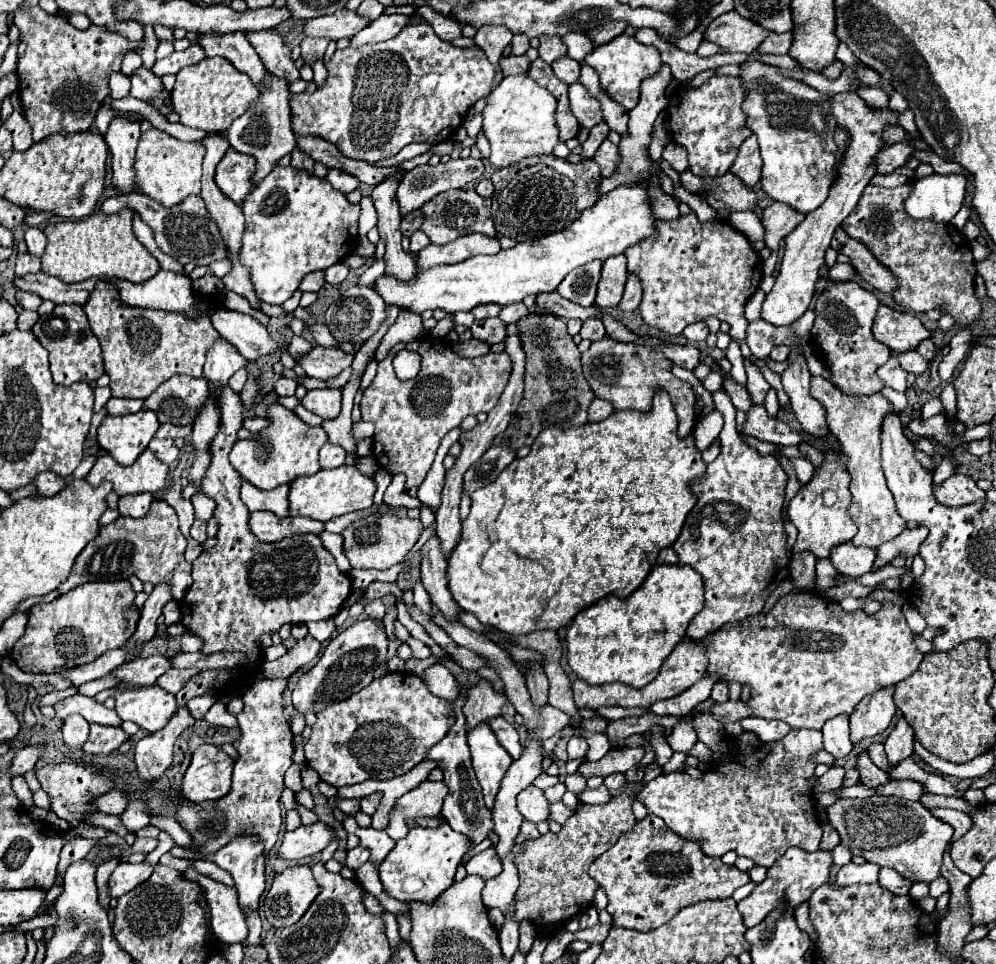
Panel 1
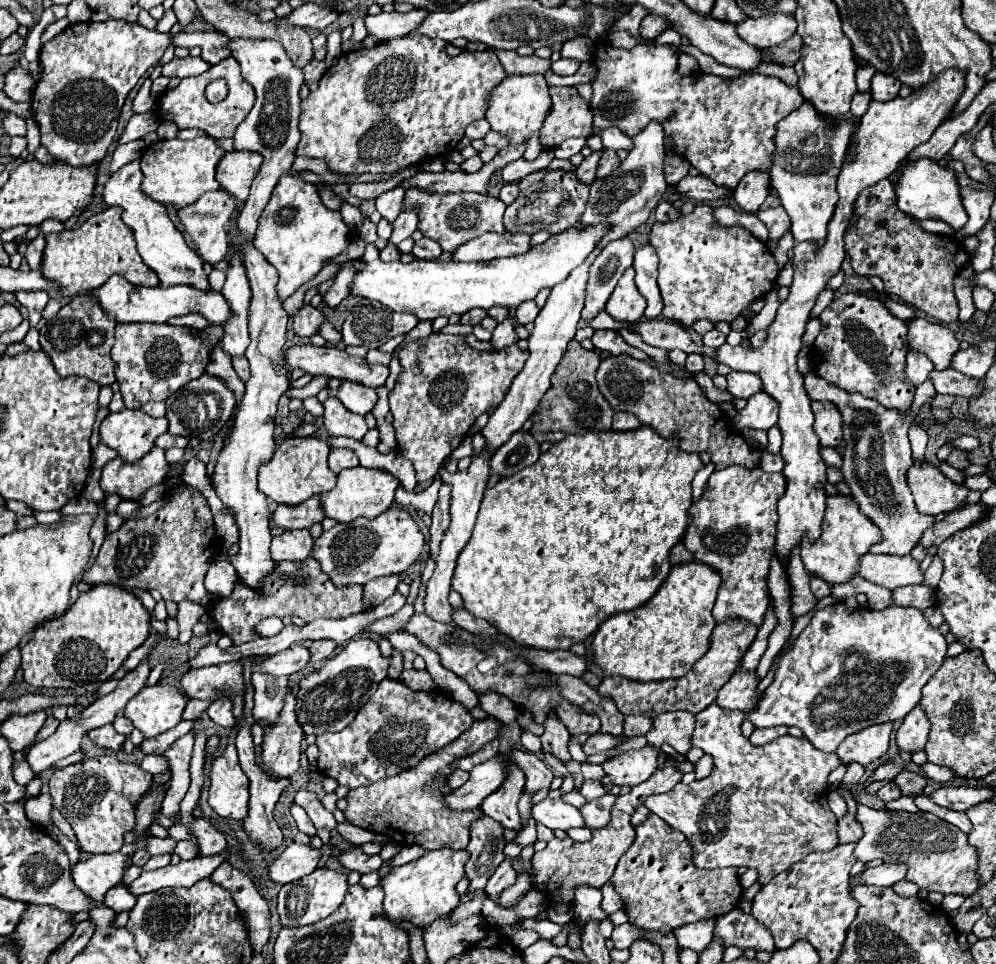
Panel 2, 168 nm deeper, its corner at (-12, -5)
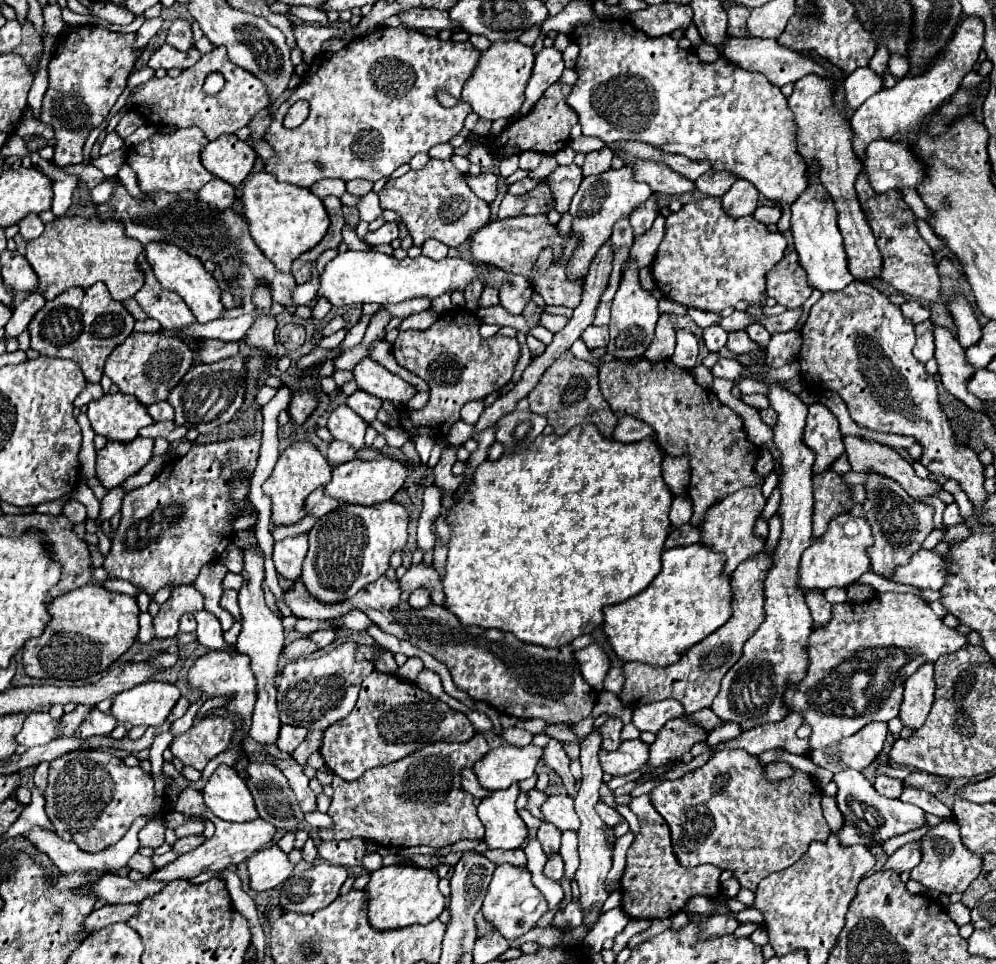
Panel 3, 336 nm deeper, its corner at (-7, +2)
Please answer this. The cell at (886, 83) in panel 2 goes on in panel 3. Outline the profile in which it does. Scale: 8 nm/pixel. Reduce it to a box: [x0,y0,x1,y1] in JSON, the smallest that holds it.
[870,46,890,74]

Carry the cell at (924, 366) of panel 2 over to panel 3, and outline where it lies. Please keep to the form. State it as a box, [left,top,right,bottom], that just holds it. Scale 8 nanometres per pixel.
[914,320,934,362]

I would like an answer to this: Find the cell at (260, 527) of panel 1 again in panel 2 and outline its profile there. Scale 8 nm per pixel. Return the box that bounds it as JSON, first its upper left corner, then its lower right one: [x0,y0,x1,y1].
[271,529,313,561]

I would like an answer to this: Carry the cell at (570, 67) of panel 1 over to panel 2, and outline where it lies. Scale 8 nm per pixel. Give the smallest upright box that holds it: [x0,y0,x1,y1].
[551,59,579,75]

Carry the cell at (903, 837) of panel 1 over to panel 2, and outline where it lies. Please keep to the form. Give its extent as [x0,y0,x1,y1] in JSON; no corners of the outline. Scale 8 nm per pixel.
[853,803,977,895]

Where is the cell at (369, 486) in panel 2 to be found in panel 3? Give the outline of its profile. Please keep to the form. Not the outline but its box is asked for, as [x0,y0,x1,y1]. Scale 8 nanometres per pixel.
[326,456,408,506]

